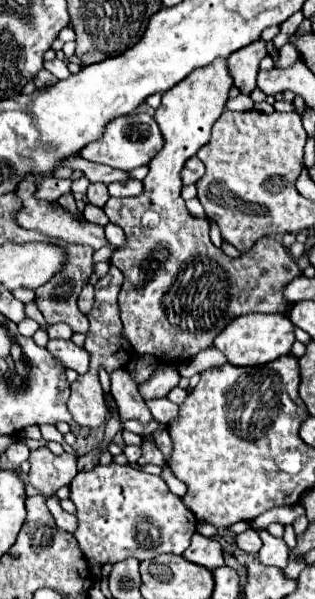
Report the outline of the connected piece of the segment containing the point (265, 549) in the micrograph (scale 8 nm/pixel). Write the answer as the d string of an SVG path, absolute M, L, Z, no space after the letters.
M260 529L258 533L260 533L262 543L264 543L262 549L260 549L260 553L258 553L260 563L284 569L288 565L288 555L290 555L290 549L286 547L286 543L282 539L272 537L266 529Z

